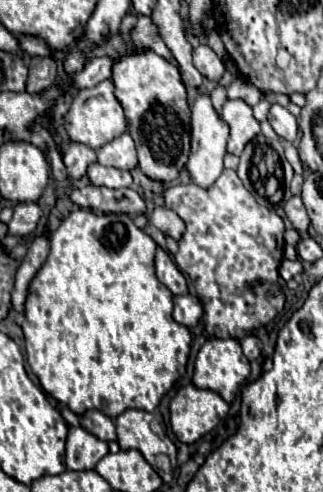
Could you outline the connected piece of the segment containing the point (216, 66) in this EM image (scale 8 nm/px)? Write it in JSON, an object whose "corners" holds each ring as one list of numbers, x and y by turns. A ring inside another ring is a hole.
{"corners":[[199,46,193,50,193,64,195,68,209,80,219,82,219,78,225,74,223,60,209,48,209,46]]}

